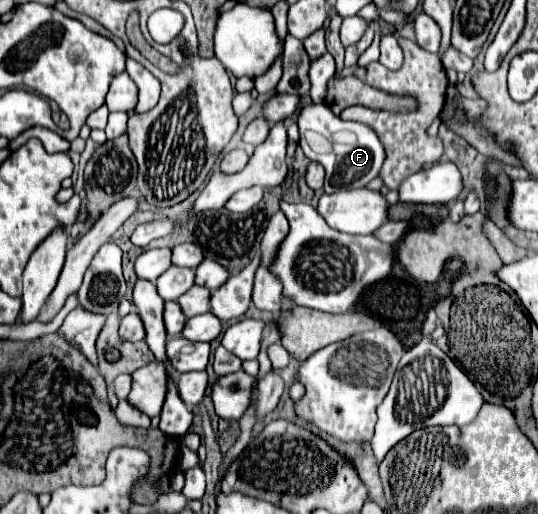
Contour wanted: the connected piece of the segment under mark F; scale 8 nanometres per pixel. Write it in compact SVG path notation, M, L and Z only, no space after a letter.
M311 103L299 109L297 125L301 133L301 149L307 159L317 161L325 167L325 193L335 193L339 189L357 189L365 187L371 179L377 177L383 161L385 149L373 129L353 121L341 121L327 105Z

